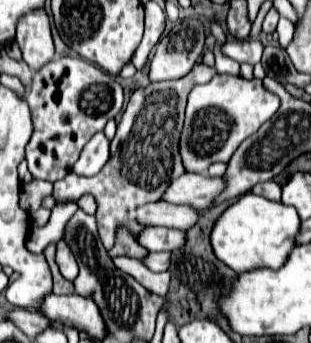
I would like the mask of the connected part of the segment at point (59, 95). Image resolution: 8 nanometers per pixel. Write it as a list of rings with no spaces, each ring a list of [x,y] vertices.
[[[61,56],[35,72],[27,94],[33,110],[35,132],[27,144],[27,164],[33,178],[57,182],[65,178],[77,162],[83,146],[95,132],[101,132],[109,118],[123,108],[123,88],[113,76],[83,58]]]

